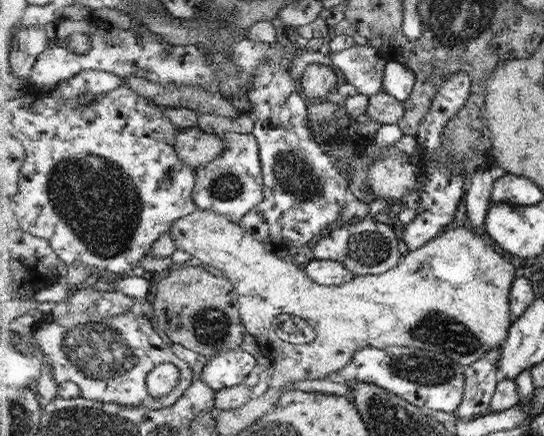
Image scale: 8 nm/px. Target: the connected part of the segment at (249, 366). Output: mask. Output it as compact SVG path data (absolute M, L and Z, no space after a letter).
M234 348L212 357L205 367L204 381L216 391L246 384L247 375L257 371L257 359L241 348Z

